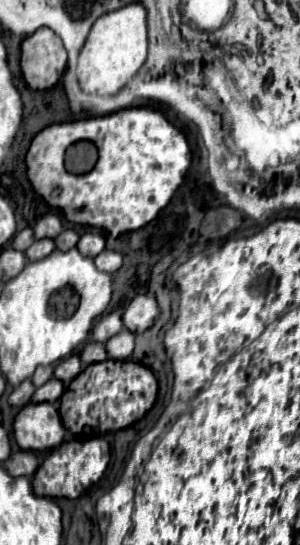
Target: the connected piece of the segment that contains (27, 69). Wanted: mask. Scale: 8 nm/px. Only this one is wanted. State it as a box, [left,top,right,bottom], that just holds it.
[22,27,66,89]

